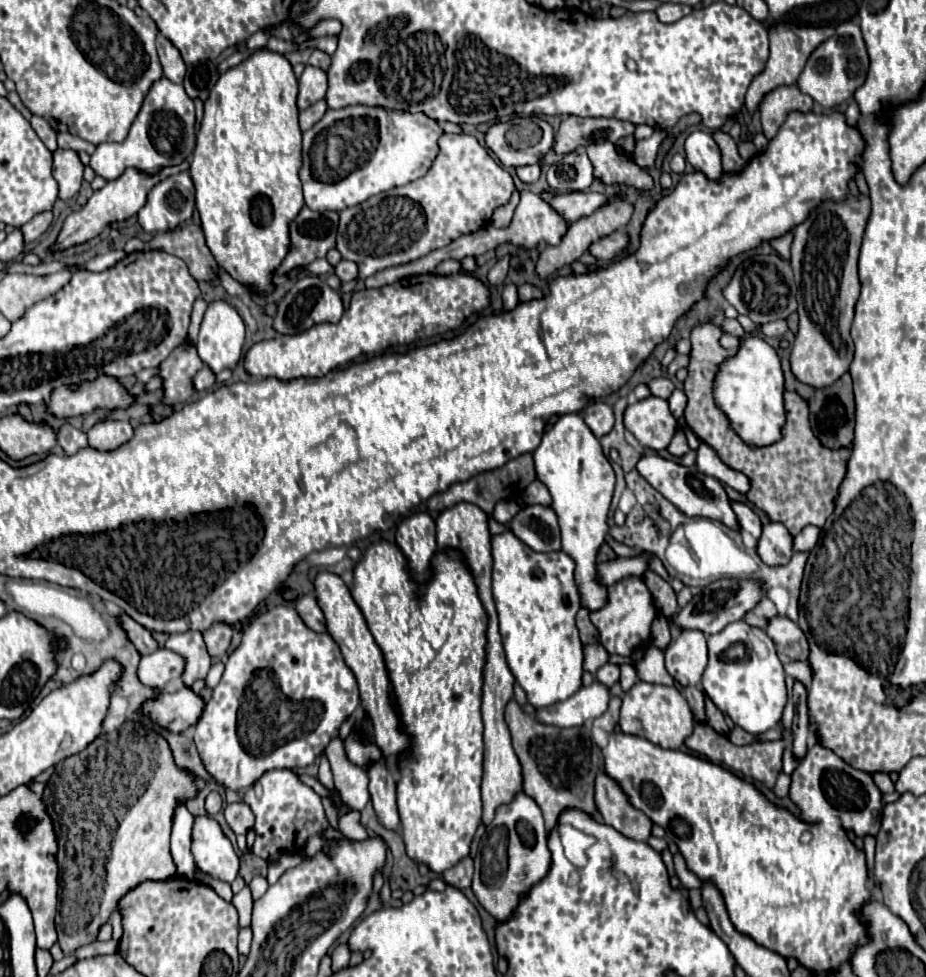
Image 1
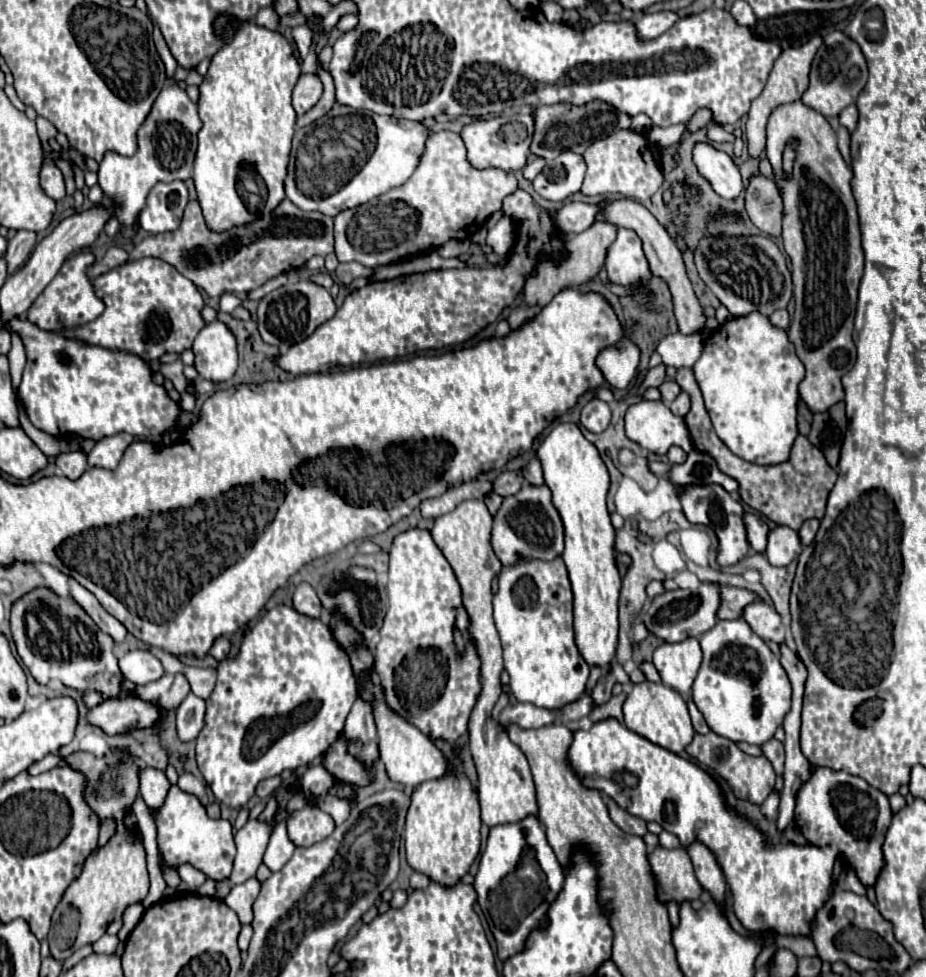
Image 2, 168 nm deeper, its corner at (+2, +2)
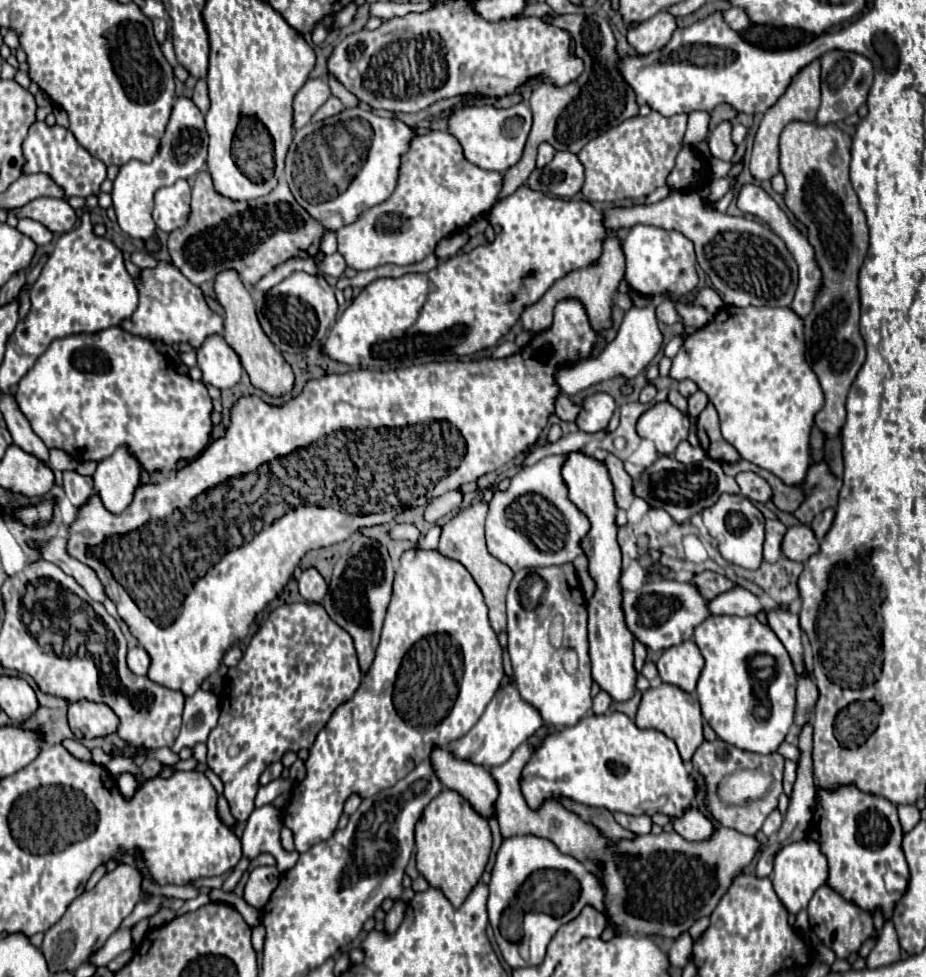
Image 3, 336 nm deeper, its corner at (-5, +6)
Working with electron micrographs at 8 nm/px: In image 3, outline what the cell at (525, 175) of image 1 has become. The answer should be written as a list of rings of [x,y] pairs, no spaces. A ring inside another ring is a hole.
[[[541,143],[539,145],[539,155],[537,155],[537,167],[545,167],[545,163],[549,163],[555,155],[555,149],[549,143]]]

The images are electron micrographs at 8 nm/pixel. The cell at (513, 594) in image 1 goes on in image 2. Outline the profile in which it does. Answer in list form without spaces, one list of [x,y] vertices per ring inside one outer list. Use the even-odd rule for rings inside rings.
[[[560,557],[550,563],[540,559],[504,565],[498,575],[498,591],[494,593],[494,621],[504,647],[504,667],[510,675],[510,689],[522,703],[556,709],[578,699],[588,681],[590,667],[578,651],[572,627],[572,589],[564,561]]]

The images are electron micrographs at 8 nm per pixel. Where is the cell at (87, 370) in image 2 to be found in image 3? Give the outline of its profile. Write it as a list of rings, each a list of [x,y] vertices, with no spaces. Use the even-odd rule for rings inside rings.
[[[109,327],[97,335],[55,339],[25,379],[21,379],[15,399],[35,435],[39,435],[49,449],[61,449],[75,461],[99,463],[113,455],[117,447],[129,447],[127,451],[147,473],[169,475],[181,459],[191,461],[199,457],[209,445],[213,429],[213,403],[205,383],[193,381],[189,375],[179,375],[149,339],[131,335],[121,327]]]

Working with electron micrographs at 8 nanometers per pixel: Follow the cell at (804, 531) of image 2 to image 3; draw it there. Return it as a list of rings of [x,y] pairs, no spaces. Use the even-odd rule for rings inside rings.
[[[825,509],[825,511],[821,511],[821,513],[813,519],[811,529],[815,531],[815,535],[817,535],[819,541],[821,541],[821,539],[825,537],[825,533],[829,531],[829,527],[831,527],[831,523],[833,523],[833,517],[835,517],[835,511],[833,511],[833,509]]]

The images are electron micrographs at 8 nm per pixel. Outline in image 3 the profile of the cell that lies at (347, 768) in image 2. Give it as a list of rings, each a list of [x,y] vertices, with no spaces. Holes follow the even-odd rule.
[[[415,547],[405,551],[395,573],[393,597],[387,607],[375,659],[355,695],[341,703],[327,725],[317,733],[305,761],[307,775],[291,789],[289,801],[283,807],[283,825],[293,831],[295,851],[305,853],[309,847],[329,839],[351,795],[367,799],[393,787],[427,759],[435,747],[445,747],[449,741],[465,735],[483,715],[503,675],[501,645],[489,625],[481,591],[477,583],[469,579],[469,571],[465,571],[461,563],[437,555],[437,551],[421,551]]]

